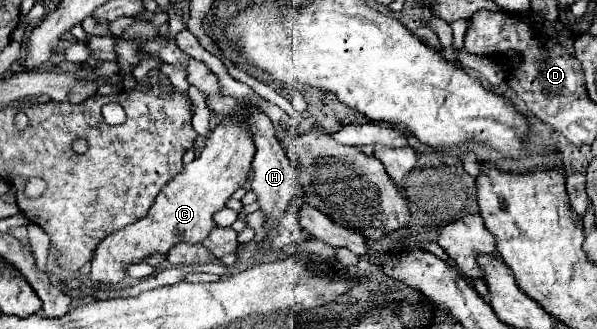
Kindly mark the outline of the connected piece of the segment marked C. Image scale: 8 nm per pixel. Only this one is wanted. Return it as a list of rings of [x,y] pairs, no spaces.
[[[241,116],[223,118],[209,132],[199,156],[191,164],[185,164],[183,170],[161,188],[149,214],[139,222],[113,232],[97,246],[97,254],[91,260],[91,280],[117,288],[127,276],[125,266],[145,262],[153,254],[167,254],[177,242],[203,242],[211,228],[215,228],[213,214],[221,210],[227,198],[247,182],[253,154],[255,146],[247,122]]]

